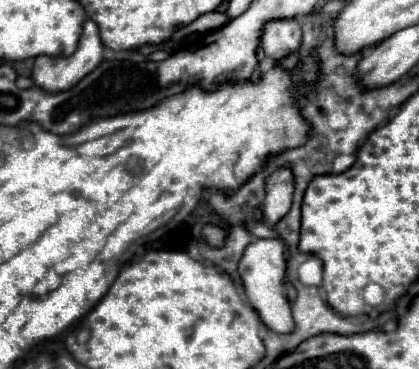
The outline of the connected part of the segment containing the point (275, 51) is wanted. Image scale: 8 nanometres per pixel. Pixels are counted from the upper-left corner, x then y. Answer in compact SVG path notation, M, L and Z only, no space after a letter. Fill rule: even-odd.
M281 18L281 20L265 22L261 44L263 44L265 56L271 58L273 62L279 62L289 54L295 54L301 46L299 18Z

